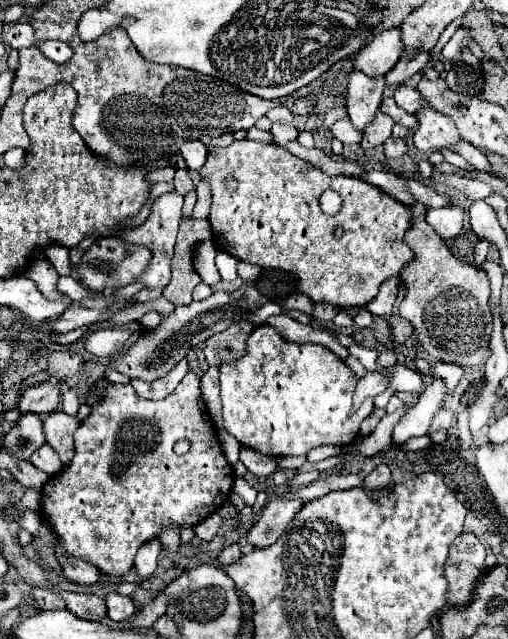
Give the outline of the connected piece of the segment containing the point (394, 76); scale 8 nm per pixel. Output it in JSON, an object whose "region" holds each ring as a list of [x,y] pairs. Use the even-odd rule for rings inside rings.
{"region":[[[418,51],[412,57],[402,53],[400,61],[386,73],[386,85],[402,85],[408,77],[422,71],[424,65],[428,65],[428,61],[430,61],[430,53],[424,53],[424,51]]]}

